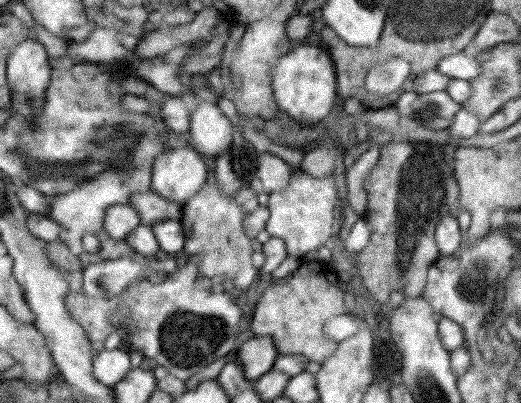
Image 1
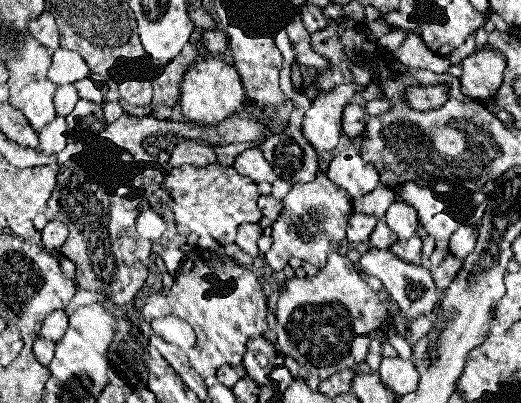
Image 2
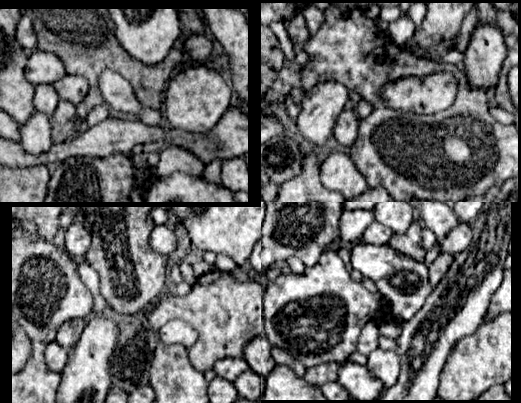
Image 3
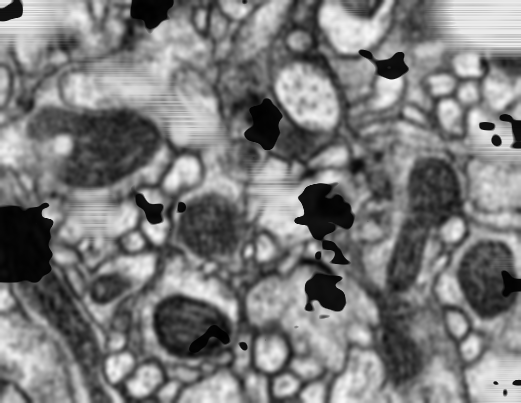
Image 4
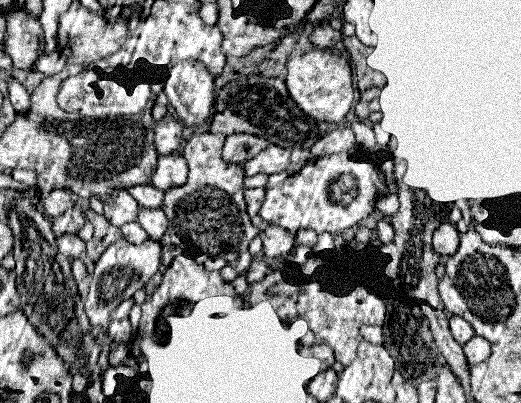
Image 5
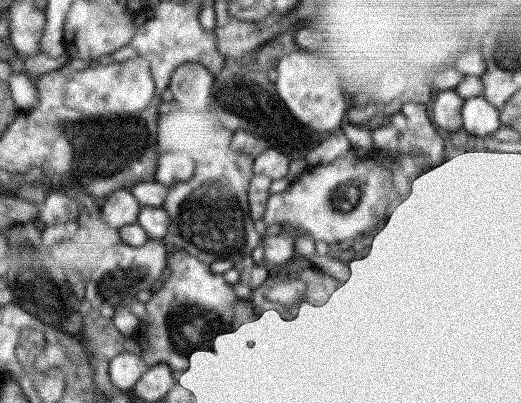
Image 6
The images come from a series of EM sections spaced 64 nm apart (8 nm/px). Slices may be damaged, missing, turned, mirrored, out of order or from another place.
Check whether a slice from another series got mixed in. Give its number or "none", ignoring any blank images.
none

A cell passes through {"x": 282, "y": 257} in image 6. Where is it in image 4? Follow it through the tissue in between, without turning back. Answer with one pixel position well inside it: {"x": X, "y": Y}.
{"x": 266, "y": 251}

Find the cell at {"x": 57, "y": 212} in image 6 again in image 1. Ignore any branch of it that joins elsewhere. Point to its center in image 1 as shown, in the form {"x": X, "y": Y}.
{"x": 33, "y": 200}

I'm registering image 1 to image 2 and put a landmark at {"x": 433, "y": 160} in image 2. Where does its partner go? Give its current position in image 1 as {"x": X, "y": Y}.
{"x": 81, "y": 161}

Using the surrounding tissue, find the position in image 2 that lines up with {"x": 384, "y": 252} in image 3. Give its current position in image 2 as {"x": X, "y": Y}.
{"x": 389, "y": 257}

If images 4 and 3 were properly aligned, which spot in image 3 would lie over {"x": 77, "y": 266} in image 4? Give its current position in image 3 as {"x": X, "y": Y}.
{"x": 434, "y": 256}

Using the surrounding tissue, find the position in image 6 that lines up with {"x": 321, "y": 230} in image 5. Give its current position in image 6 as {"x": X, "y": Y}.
{"x": 319, "y": 241}

